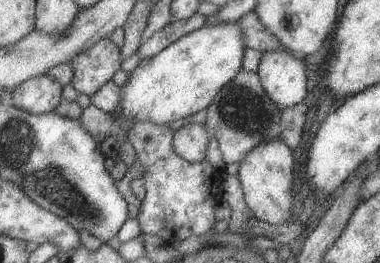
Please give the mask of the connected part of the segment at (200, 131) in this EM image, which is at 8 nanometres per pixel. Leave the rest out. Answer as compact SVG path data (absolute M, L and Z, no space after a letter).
M188 122L173 133L172 145L177 156L194 163L205 158L209 136L200 122Z

